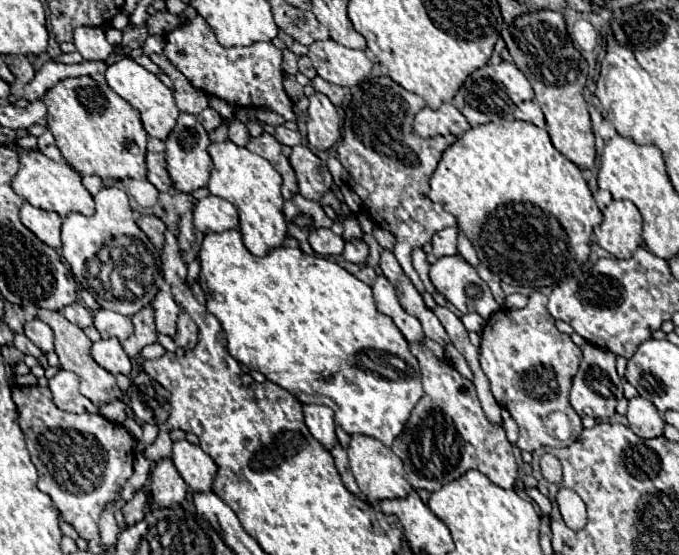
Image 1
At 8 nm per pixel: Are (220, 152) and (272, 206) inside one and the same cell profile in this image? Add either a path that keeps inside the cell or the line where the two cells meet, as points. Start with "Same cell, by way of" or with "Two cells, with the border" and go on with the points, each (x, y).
Same cell, by way of (256, 190), (263, 204)

